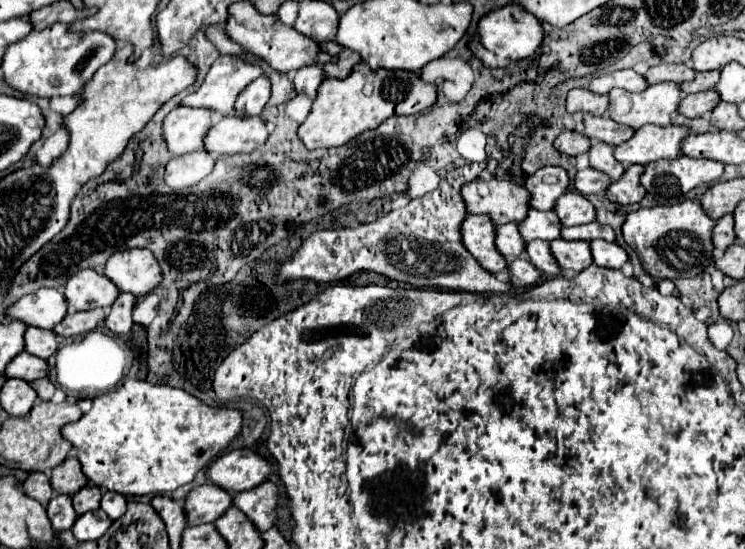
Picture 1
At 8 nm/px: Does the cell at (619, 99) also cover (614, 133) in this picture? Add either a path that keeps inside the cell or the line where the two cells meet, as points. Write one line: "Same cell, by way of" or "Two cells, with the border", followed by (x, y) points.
Two cells, with the border (607, 115), (614, 122), (617, 122), (618, 124), (623, 124), (624, 126), (629, 126), (630, 128), (633, 128), (635, 131)

